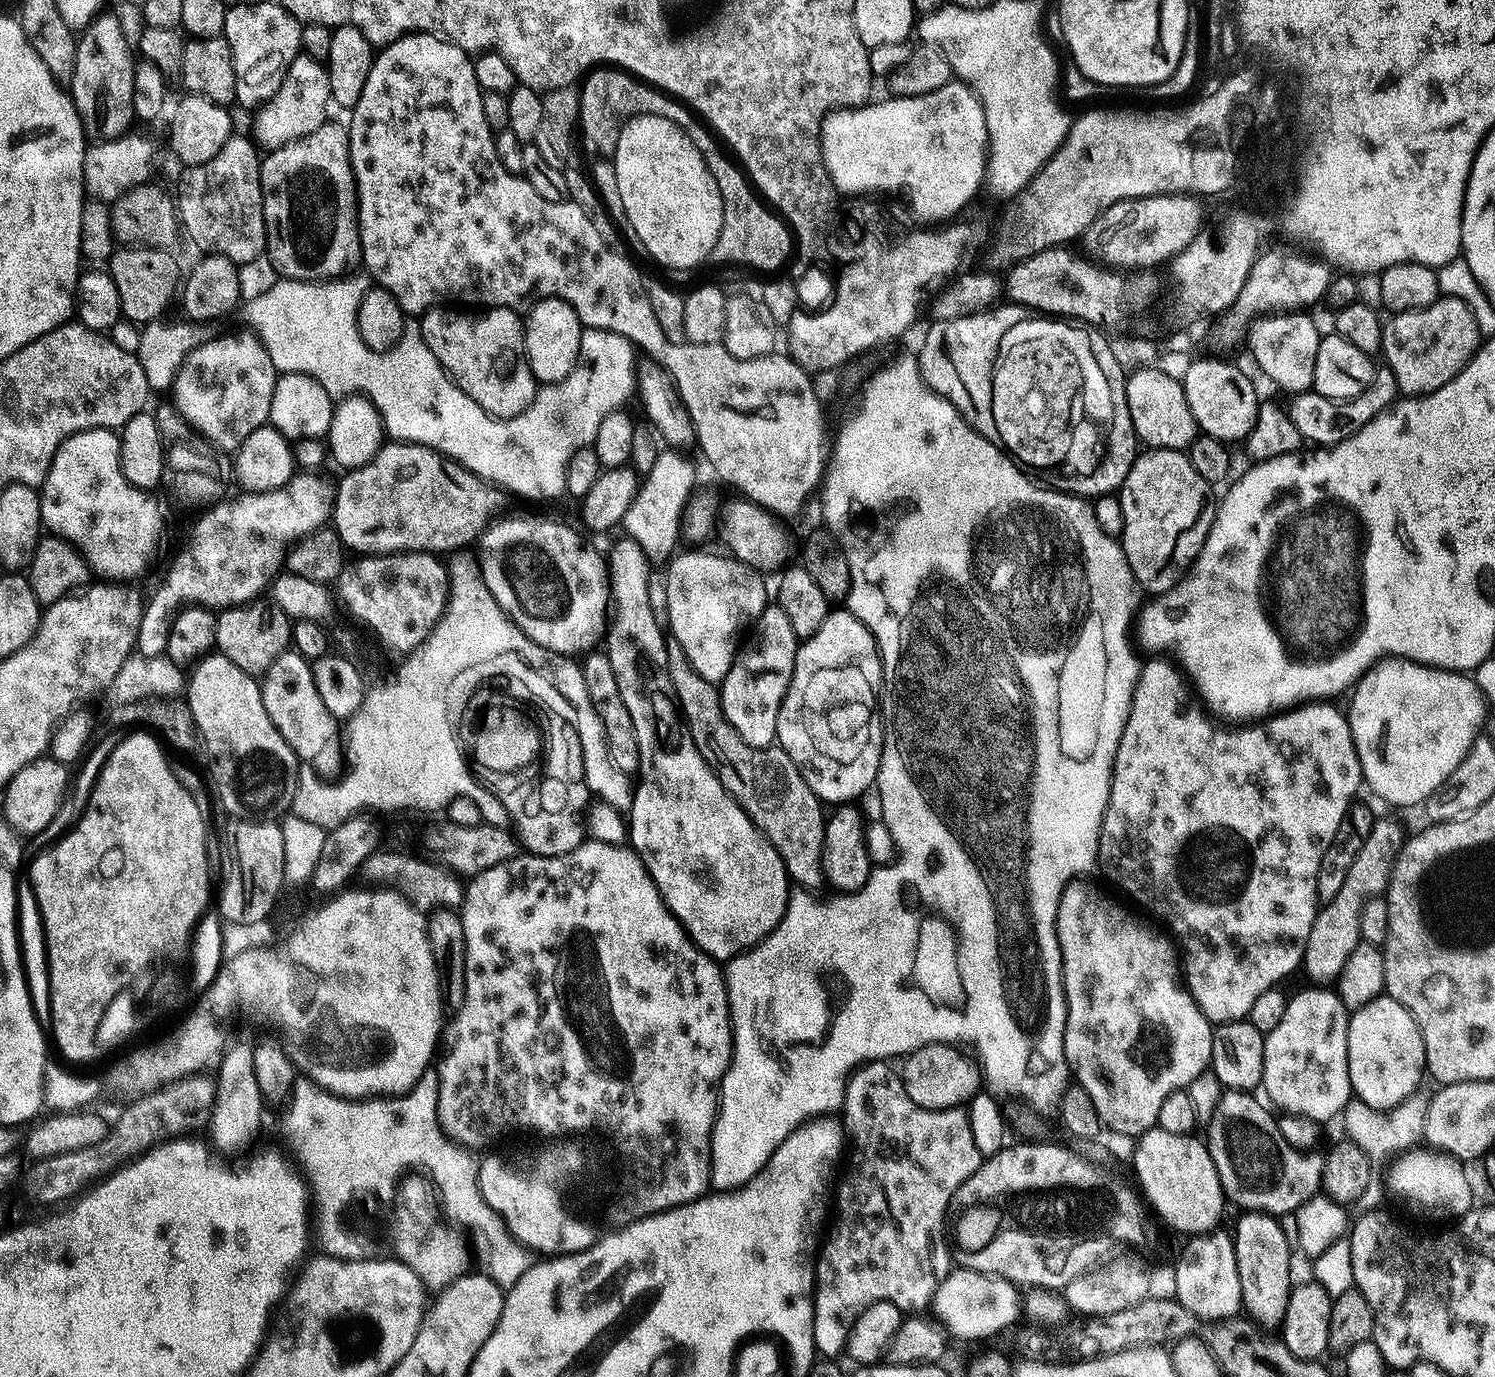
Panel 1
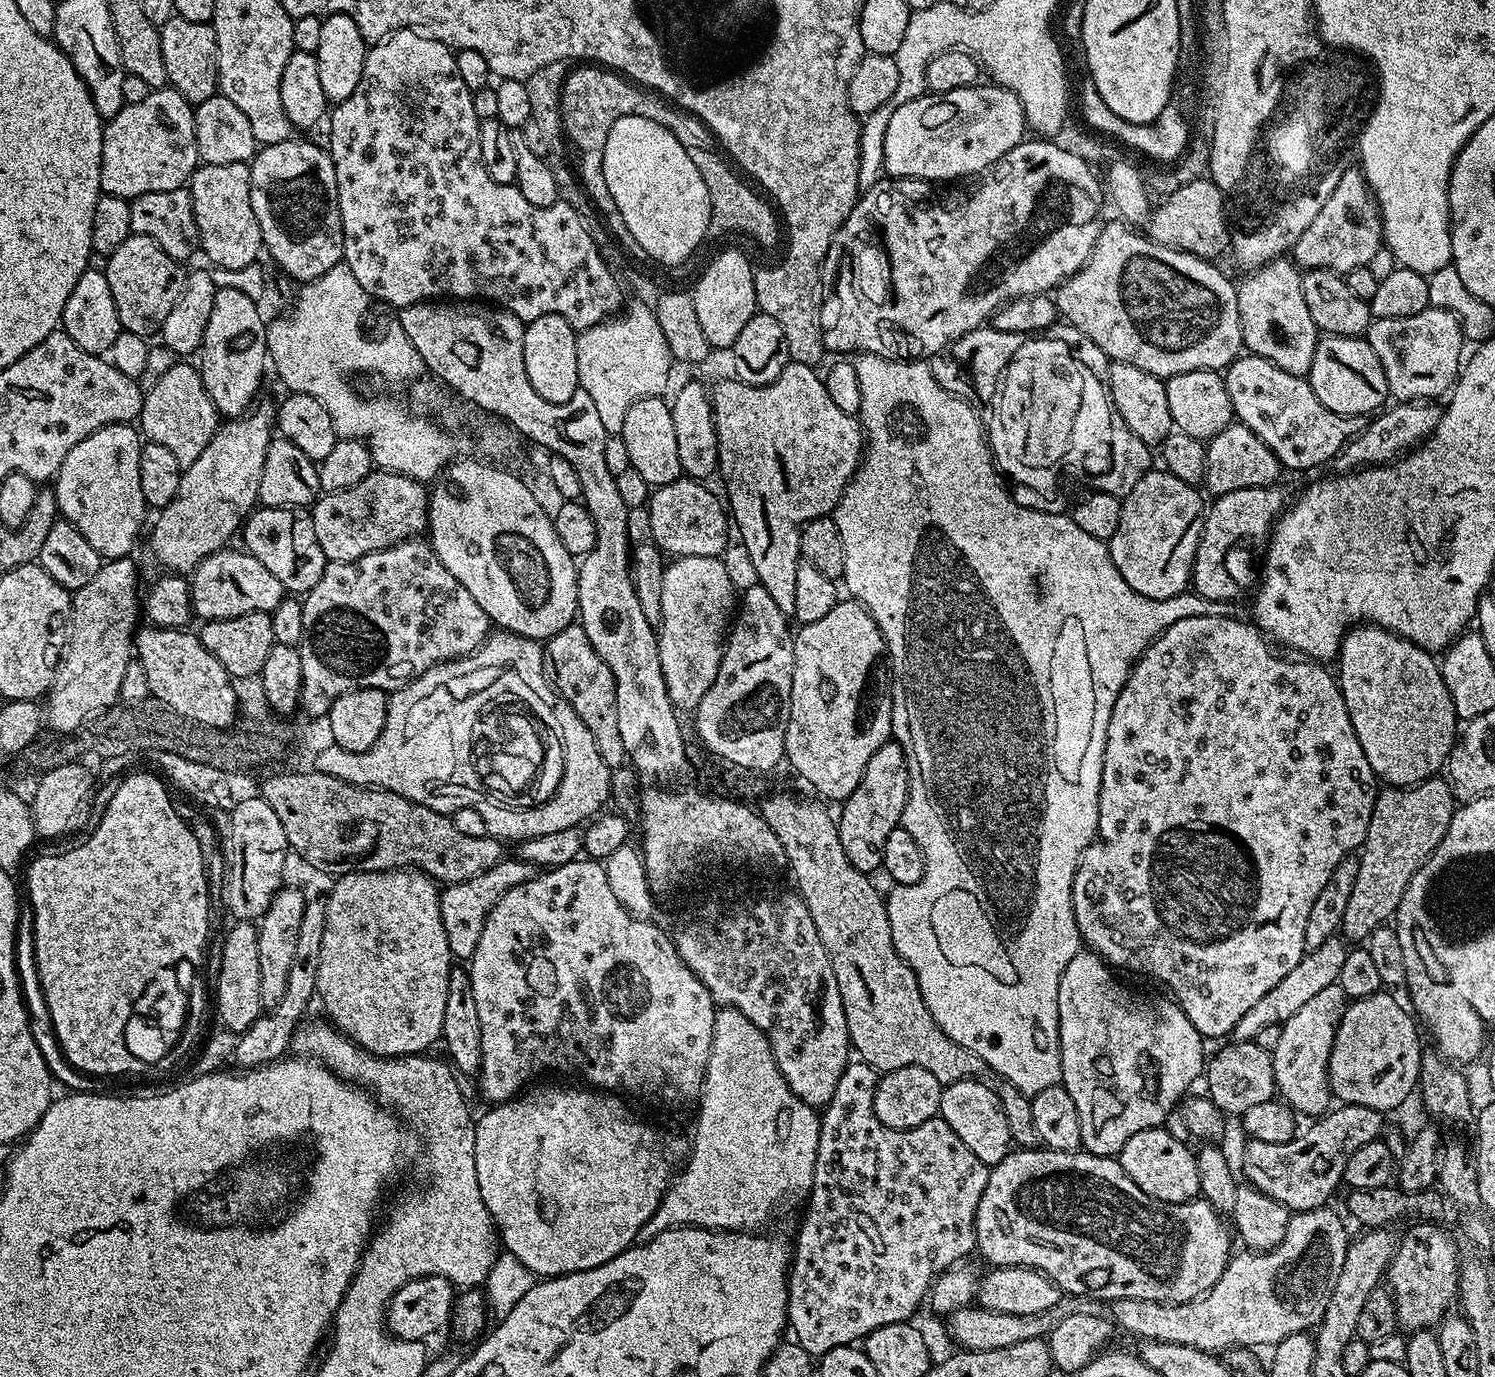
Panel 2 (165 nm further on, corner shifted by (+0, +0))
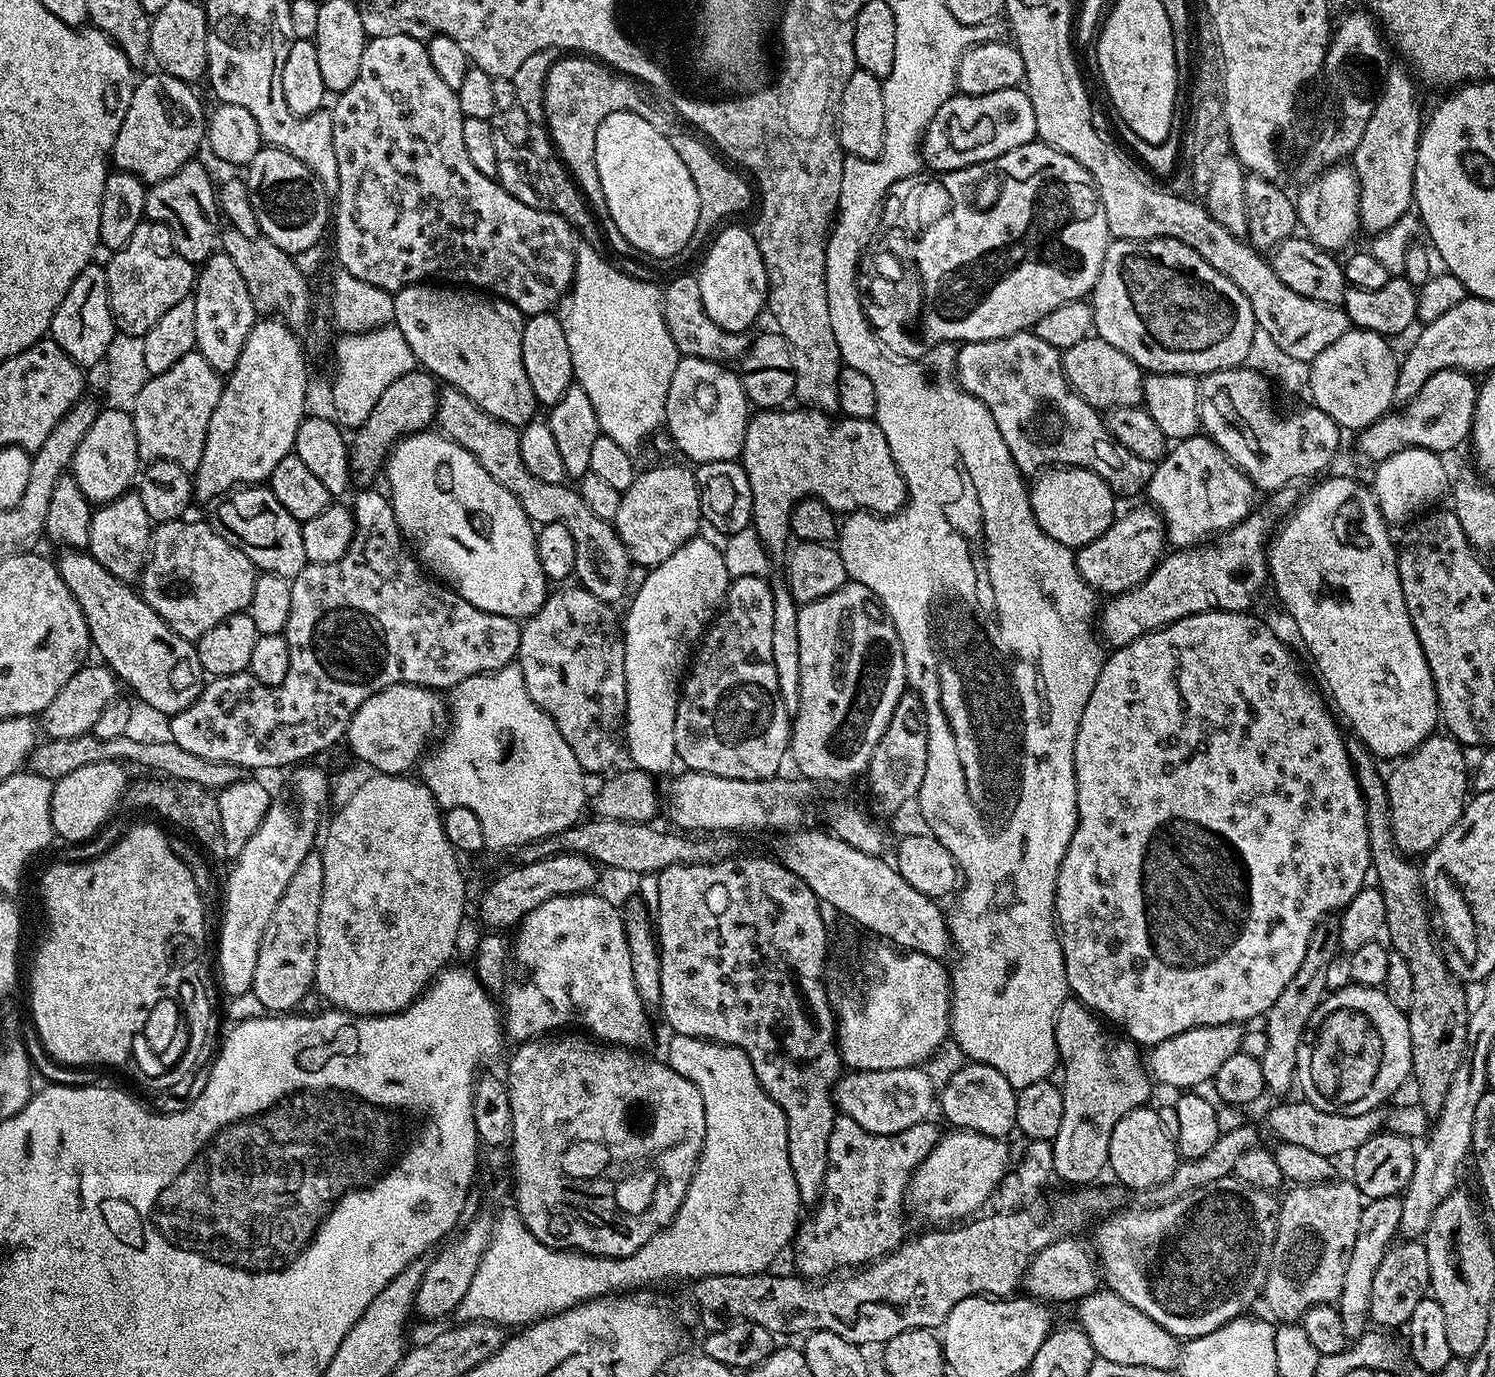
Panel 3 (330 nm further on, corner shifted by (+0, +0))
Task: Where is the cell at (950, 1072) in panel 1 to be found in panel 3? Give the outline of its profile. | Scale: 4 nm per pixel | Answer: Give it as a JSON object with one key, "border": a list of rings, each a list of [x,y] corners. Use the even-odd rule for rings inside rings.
{"border":[[[920,1066],[898,1070],[849,1071],[836,1082],[834,1103],[843,1115],[854,1118],[862,1130],[879,1136],[905,1132],[910,1126],[925,1123],[938,1100],[937,1085],[932,1085],[931,1078],[924,1071]]]}

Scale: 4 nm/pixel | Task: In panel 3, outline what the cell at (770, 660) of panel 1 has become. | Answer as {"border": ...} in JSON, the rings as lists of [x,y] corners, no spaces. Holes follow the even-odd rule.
{"border":[[[738,577],[728,585],[728,593],[724,596],[723,605],[718,615],[713,619],[709,629],[704,633],[698,647],[694,652],[694,659],[687,669],[680,689],[680,701],[676,703],[676,721],[674,722],[674,738],[676,739],[676,754],[679,763],[685,769],[706,774],[718,774],[722,778],[738,778],[739,780],[771,780],[783,762],[784,756],[790,752],[790,733],[792,720],[782,702],[782,694],[778,690],[778,670],[774,670],[774,598],[772,597],[773,585],[767,584],[765,577]]]}

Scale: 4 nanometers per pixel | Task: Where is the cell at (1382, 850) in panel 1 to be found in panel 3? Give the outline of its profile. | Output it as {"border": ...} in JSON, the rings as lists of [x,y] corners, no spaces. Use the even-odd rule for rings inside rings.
{"border":[[[1433,734],[1427,736],[1421,744],[1399,761],[1392,773],[1387,773],[1388,805],[1394,842],[1401,852],[1416,858],[1432,851],[1432,847],[1458,822],[1464,812],[1464,806],[1470,799],[1470,768],[1464,765],[1462,746],[1453,736]]]}

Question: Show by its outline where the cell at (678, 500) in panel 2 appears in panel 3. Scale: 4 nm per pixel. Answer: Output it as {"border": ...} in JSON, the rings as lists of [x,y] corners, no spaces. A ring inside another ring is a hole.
{"border":[[[664,464],[661,468],[641,471],[620,498],[614,527],[626,546],[633,565],[655,566],[666,562],[674,550],[697,535],[702,527],[699,487],[695,471],[680,464]]]}

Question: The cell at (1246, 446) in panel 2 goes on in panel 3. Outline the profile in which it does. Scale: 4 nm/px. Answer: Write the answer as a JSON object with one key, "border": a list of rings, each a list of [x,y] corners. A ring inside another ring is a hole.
{"border":[[[1197,434],[1185,440],[1175,441],[1169,447],[1164,459],[1151,469],[1146,485],[1151,507],[1164,519],[1166,540],[1173,549],[1195,548],[1211,541],[1221,532],[1228,532],[1240,524],[1254,511],[1252,499],[1258,496],[1258,489],[1247,474],[1222,451],[1207,435]]]}

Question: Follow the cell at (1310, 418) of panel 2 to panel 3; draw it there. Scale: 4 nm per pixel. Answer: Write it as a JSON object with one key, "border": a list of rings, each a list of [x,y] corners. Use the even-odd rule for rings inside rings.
{"border":[[[1245,366],[1223,368],[1209,372],[1200,380],[1200,426],[1208,439],[1213,440],[1234,463],[1250,477],[1261,493],[1271,494],[1289,487],[1292,480],[1304,480],[1307,476],[1319,477],[1324,467],[1336,456],[1340,448],[1342,429],[1322,409],[1307,406],[1301,412],[1288,412],[1283,416],[1272,409],[1268,401],[1269,377]]]}

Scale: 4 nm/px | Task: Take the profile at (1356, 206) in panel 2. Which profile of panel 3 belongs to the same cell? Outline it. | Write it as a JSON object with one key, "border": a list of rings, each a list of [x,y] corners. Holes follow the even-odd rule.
{"border":[[[1397,66],[1387,75],[1374,114],[1370,114],[1366,130],[1362,130],[1362,142],[1358,142],[1350,157],[1350,167],[1360,183],[1360,227],[1368,234],[1386,230],[1405,219],[1414,204],[1414,166],[1422,127],[1415,83],[1413,73],[1404,66]]]}

